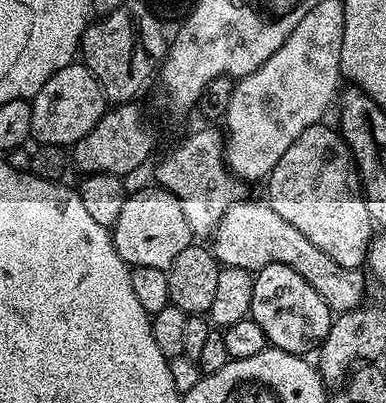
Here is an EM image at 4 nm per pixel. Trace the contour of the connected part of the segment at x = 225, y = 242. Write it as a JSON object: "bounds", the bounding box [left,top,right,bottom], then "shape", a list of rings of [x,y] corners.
{"bounds":[210,200,365,314],"shape":[[[238,200],[224,213],[222,220],[216,225],[216,232],[210,239],[210,249],[214,257],[220,261],[221,267],[233,266],[243,270],[257,271],[270,264],[286,264],[286,268],[294,268],[322,300],[336,314],[344,314],[348,310],[355,310],[365,301],[363,269],[355,270],[338,264],[318,244],[306,240],[294,224],[282,220],[278,212],[268,205],[267,201],[248,202]]]}

